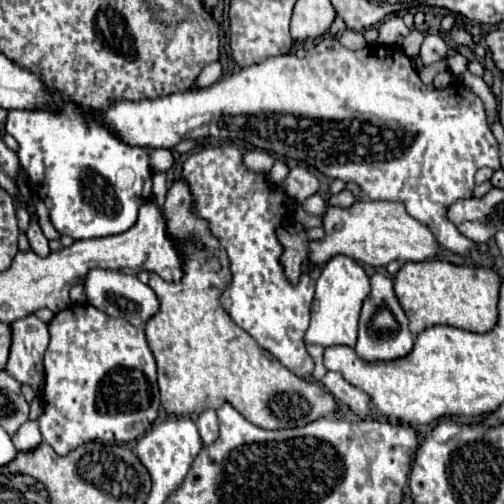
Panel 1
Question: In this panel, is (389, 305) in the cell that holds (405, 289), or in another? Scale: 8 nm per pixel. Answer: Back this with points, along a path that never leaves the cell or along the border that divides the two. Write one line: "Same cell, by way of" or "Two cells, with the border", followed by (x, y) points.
Two cells, with the border (393, 278), (395, 294), (409, 319), (409, 330), (415, 337)

